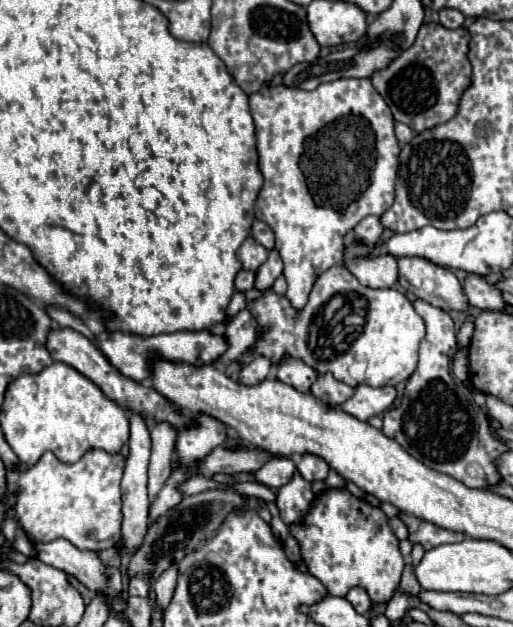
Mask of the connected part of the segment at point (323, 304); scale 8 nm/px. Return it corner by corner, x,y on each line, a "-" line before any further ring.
332,266
326,270
312,288
310,300
302,312
292,310
286,296
276,292
264,292
256,300
246,300
246,310
256,318
260,328
264,330
264,338
256,342
256,352
270,358
272,364
278,364
284,354
290,354
292,358
300,358
308,362
316,372
332,372
336,380
346,382
350,386
358,386
358,382
350,376
350,366
360,360
366,362
366,376
364,384
368,386
396,386
410,378
410,374
416,370
418,362
418,346
424,338
424,320
416,314
412,302
398,292
396,288
386,290
372,290
362,286
346,266

